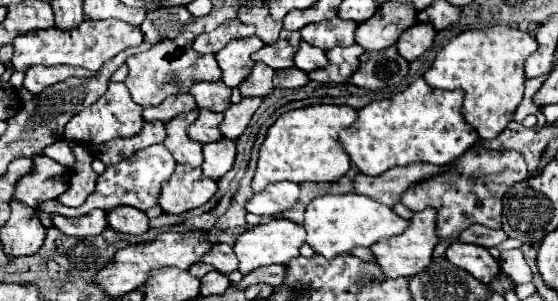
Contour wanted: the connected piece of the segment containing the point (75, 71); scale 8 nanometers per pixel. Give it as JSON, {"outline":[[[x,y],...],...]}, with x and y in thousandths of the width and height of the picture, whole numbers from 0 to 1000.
{"outline":[[[97,216],[97,223],[54,223],[43,249],[43,289],[61,316],[82,296],[86,282],[118,269],[122,256],[176,256],[176,243],[165,243],[158,229],[140,229],[140,223],[122,223],[122,216]]]}

